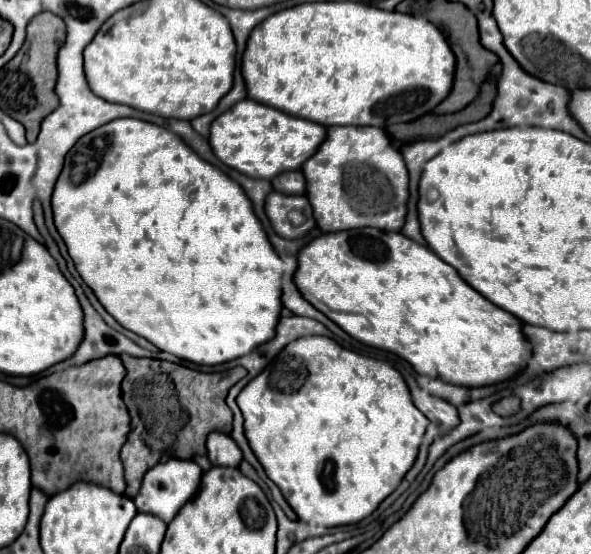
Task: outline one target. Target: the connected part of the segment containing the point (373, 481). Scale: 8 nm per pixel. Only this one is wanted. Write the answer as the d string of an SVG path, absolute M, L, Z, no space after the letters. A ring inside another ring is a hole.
M301 337L301 339L295 339L293 343L289 343L275 357L275 369L273 369L273 361L271 361L263 369L263 373L259 373L253 381L249 381L245 385L245 389L237 397L237 405L245 417L247 441L251 443L251 449L255 451L255 457L263 465L267 477L281 489L285 501L291 505L291 509L297 513L299 519L303 519L305 523L321 525L321 527L351 525L351 523L359 523L361 519L369 517L381 505L381 501L385 501L401 485L403 477L413 467L419 447L423 443L425 429L429 425L429 419L413 405L409 389L407 389L401 373L393 365L389 365L387 361L379 361L379 359L365 357L365 355L353 353L349 349L343 349L339 343L335 343L329 337Z

